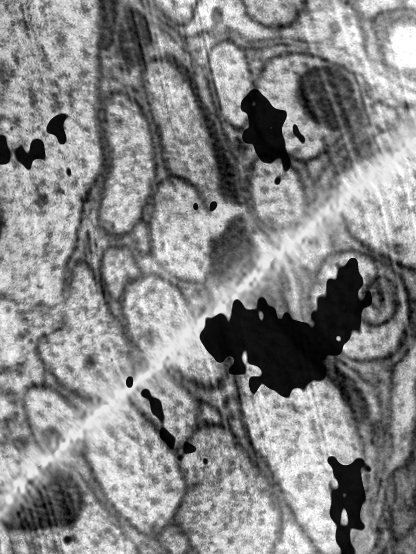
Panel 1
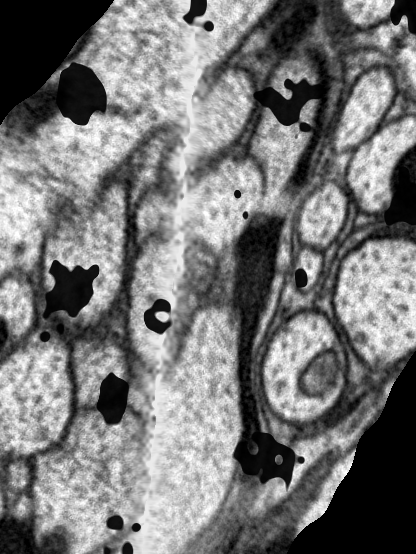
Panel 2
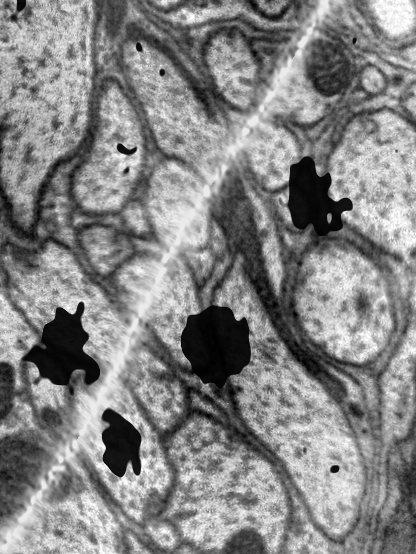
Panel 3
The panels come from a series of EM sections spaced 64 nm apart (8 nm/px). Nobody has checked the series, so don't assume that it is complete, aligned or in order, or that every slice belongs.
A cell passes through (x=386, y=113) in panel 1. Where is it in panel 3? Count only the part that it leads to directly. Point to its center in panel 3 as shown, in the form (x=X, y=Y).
(x=372, y=80)

